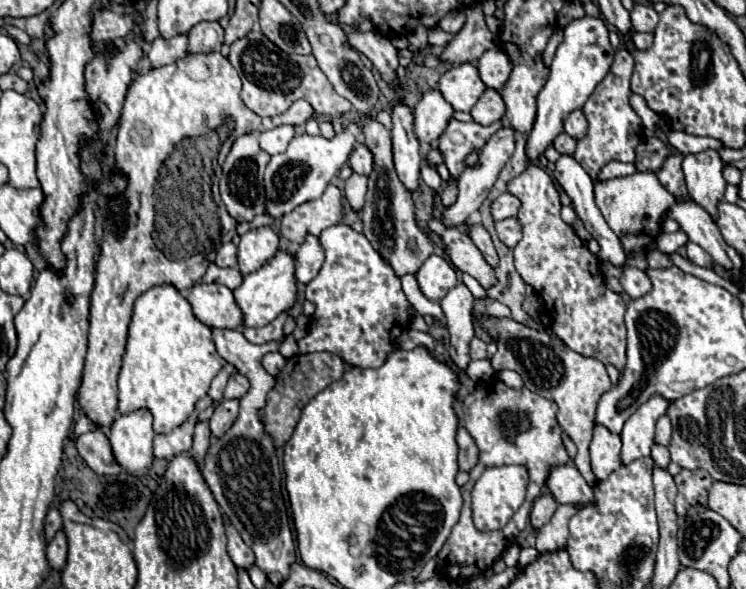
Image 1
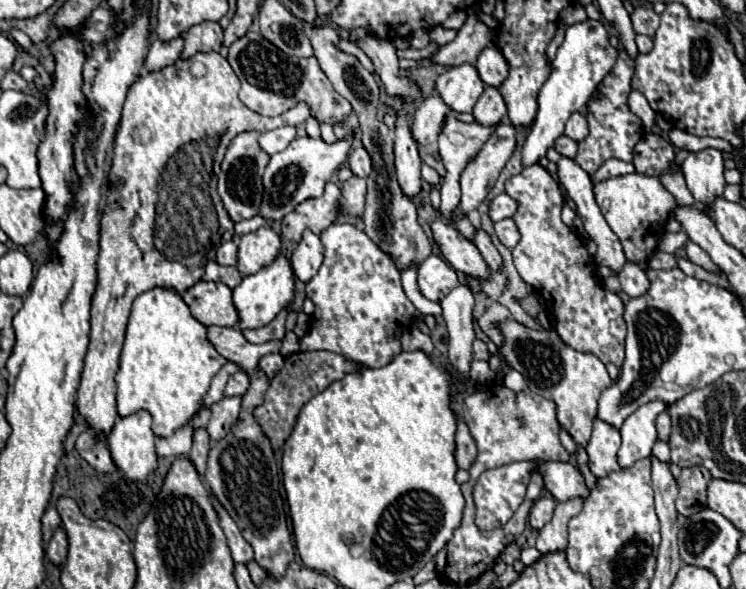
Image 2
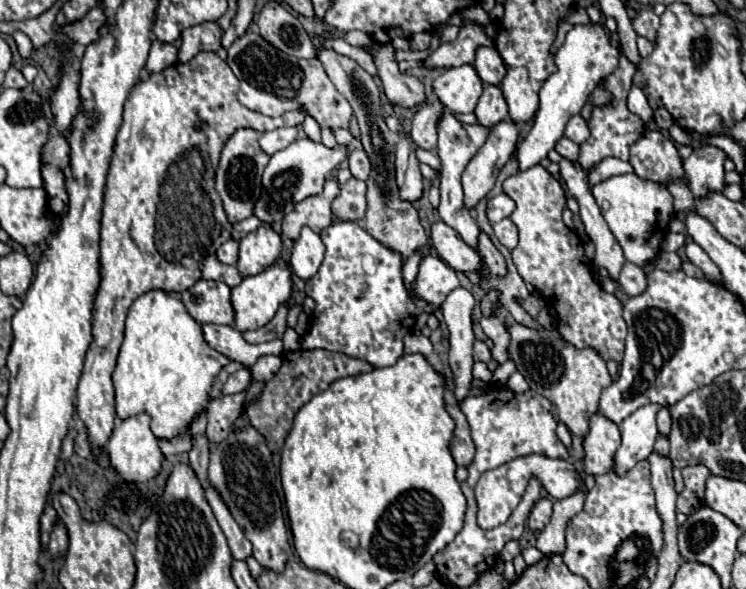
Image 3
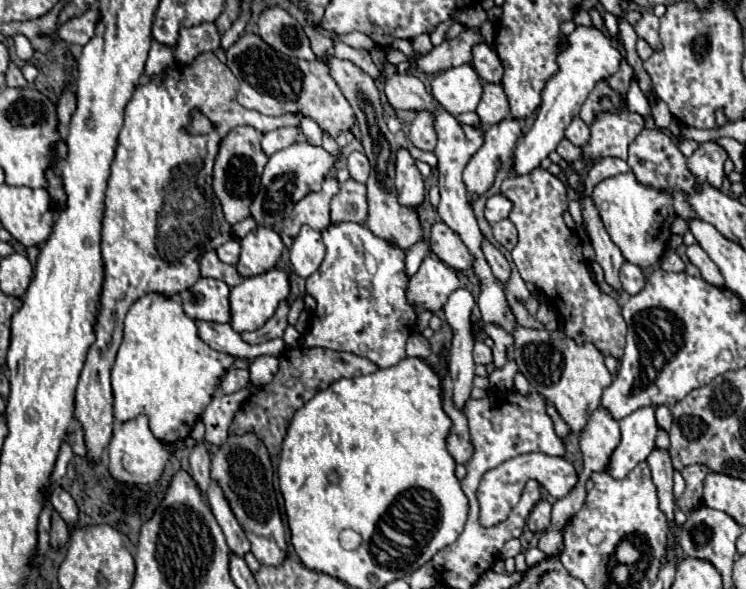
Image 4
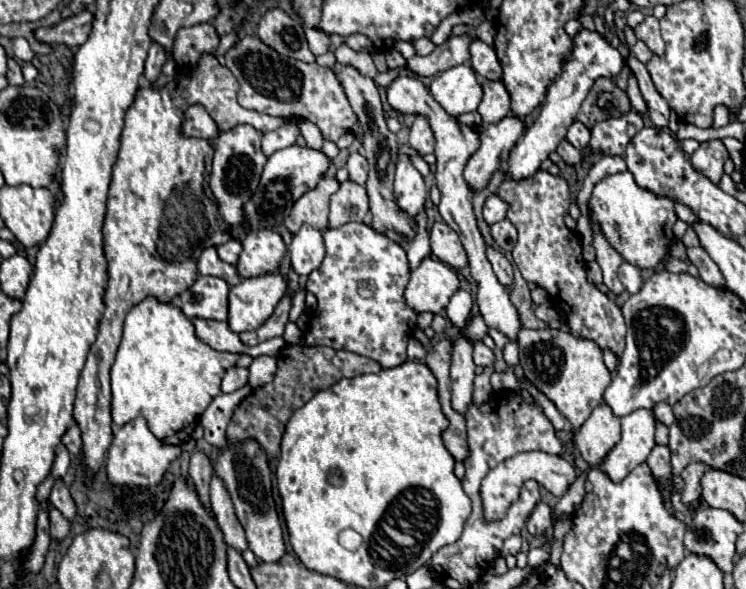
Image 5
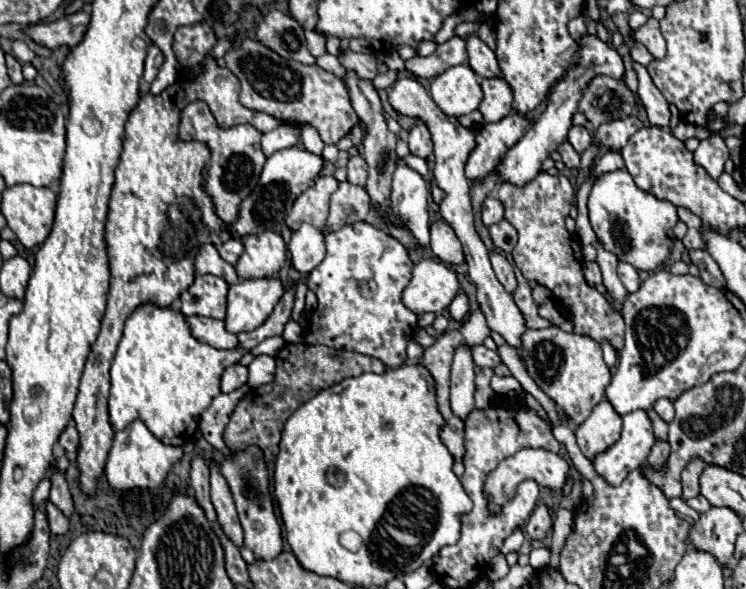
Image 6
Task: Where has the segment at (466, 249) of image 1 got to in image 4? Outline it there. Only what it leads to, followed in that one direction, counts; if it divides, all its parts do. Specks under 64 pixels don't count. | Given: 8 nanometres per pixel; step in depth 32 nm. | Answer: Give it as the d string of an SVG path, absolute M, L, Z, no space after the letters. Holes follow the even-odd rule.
M436 222L432 226L430 250L442 262L446 262L448 266L452 266L454 270L472 268L472 256L470 256L470 252L462 244L460 236L456 236L456 232L452 232L452 228L448 228L444 222Z

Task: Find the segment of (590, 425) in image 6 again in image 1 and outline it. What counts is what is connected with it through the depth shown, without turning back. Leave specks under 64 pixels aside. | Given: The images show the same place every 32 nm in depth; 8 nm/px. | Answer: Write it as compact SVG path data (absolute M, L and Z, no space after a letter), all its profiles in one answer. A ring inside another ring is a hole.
M594 424L594 436L590 442L590 460L592 460L592 472L598 480L608 478L616 468L622 466L620 462L620 436L614 432L608 432L602 424Z

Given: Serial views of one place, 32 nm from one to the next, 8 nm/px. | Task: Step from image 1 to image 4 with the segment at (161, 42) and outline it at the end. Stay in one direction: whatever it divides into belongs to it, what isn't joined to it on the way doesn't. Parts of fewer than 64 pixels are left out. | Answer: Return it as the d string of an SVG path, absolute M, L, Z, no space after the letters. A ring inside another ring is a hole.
M152 40L150 54L148 54L148 60L146 60L146 74L148 76L158 76L172 62L174 62L174 50L156 42L156 40Z

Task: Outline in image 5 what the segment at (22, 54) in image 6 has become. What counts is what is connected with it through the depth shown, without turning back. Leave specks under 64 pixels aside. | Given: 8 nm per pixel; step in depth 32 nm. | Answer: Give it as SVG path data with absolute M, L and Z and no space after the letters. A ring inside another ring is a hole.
M14 38L14 44L12 44L12 50L14 50L14 56L22 62L30 62L34 58L34 52L30 50L28 42L24 38Z

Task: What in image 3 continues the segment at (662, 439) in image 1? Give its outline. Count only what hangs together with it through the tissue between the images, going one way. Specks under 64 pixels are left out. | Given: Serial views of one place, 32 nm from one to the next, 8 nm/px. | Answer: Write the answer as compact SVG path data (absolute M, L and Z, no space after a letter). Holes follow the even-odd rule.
M660 408L660 412L656 414L656 418L658 418L658 432L668 434L670 432L670 422L672 422L668 408Z

